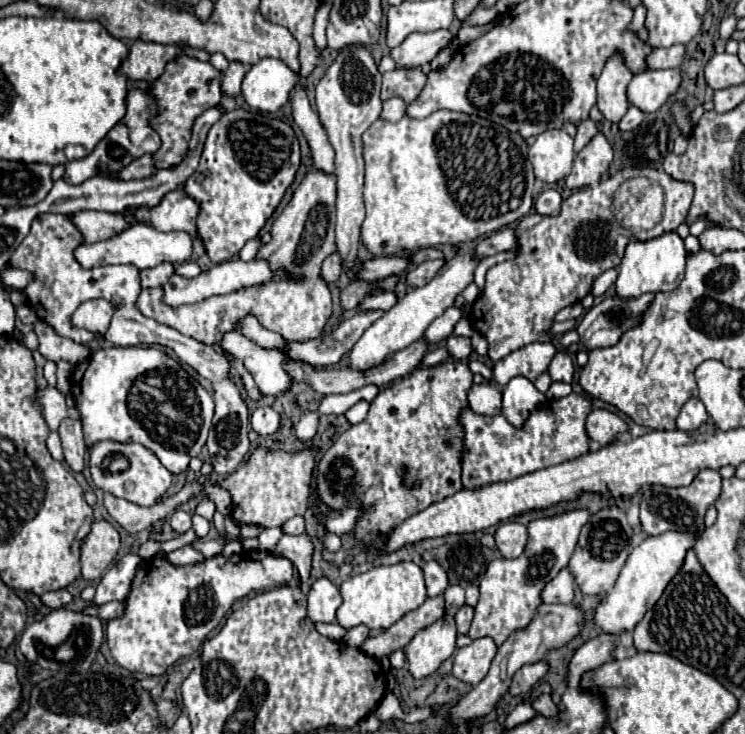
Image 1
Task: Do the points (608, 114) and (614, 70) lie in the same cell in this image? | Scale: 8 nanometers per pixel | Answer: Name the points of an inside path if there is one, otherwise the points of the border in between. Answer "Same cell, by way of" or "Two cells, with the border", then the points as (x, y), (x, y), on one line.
Same cell, by way of (609, 92)

